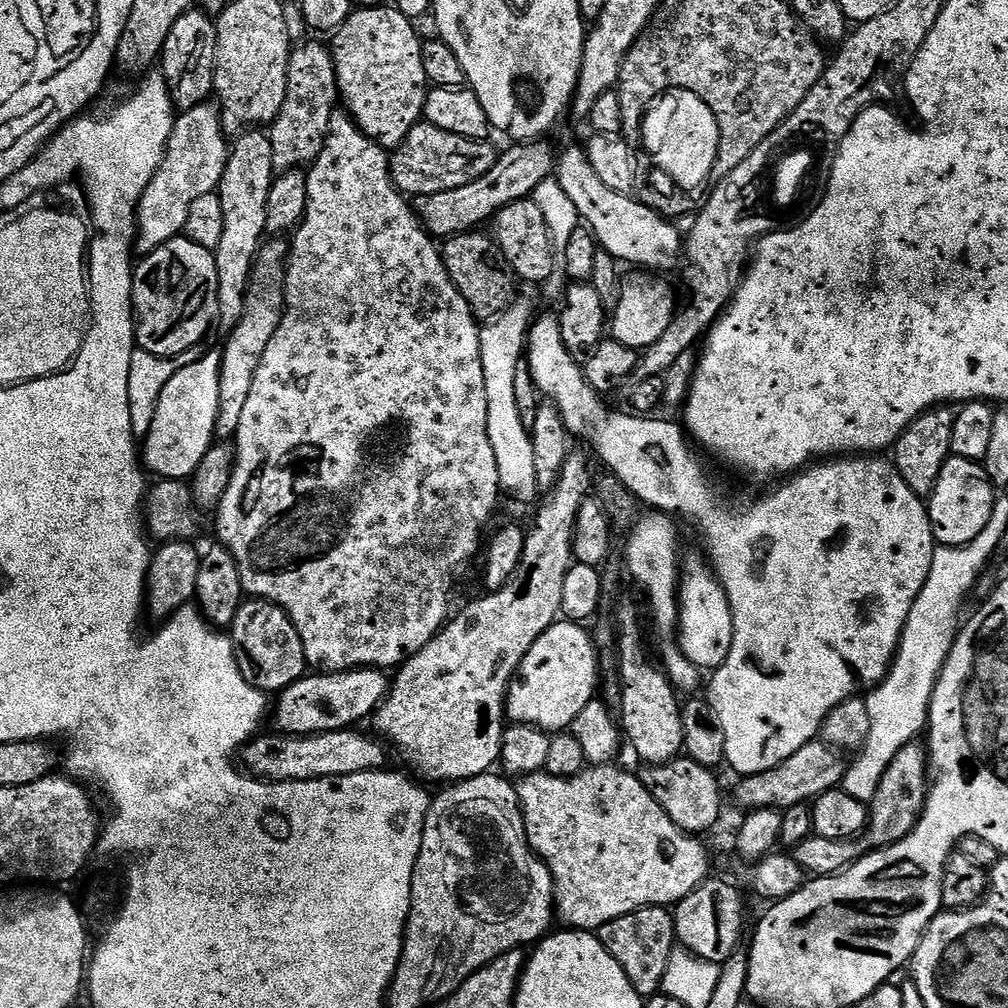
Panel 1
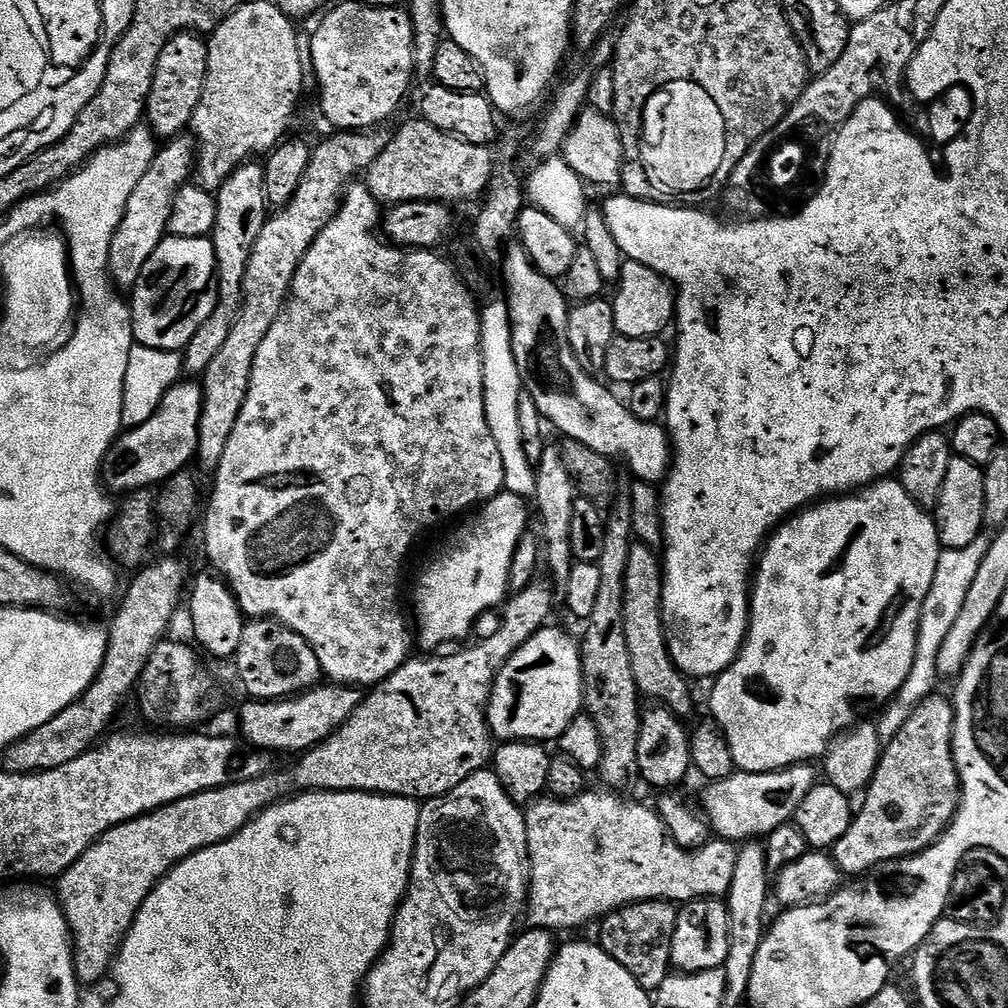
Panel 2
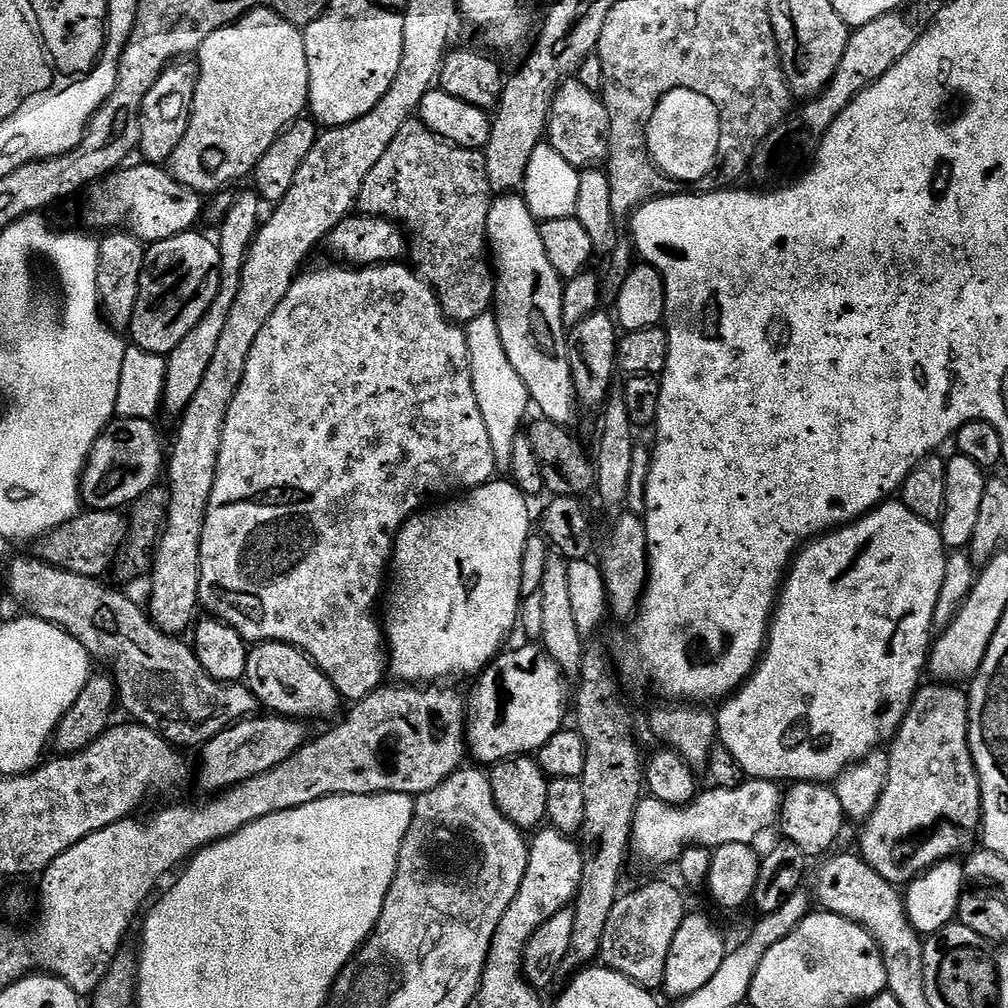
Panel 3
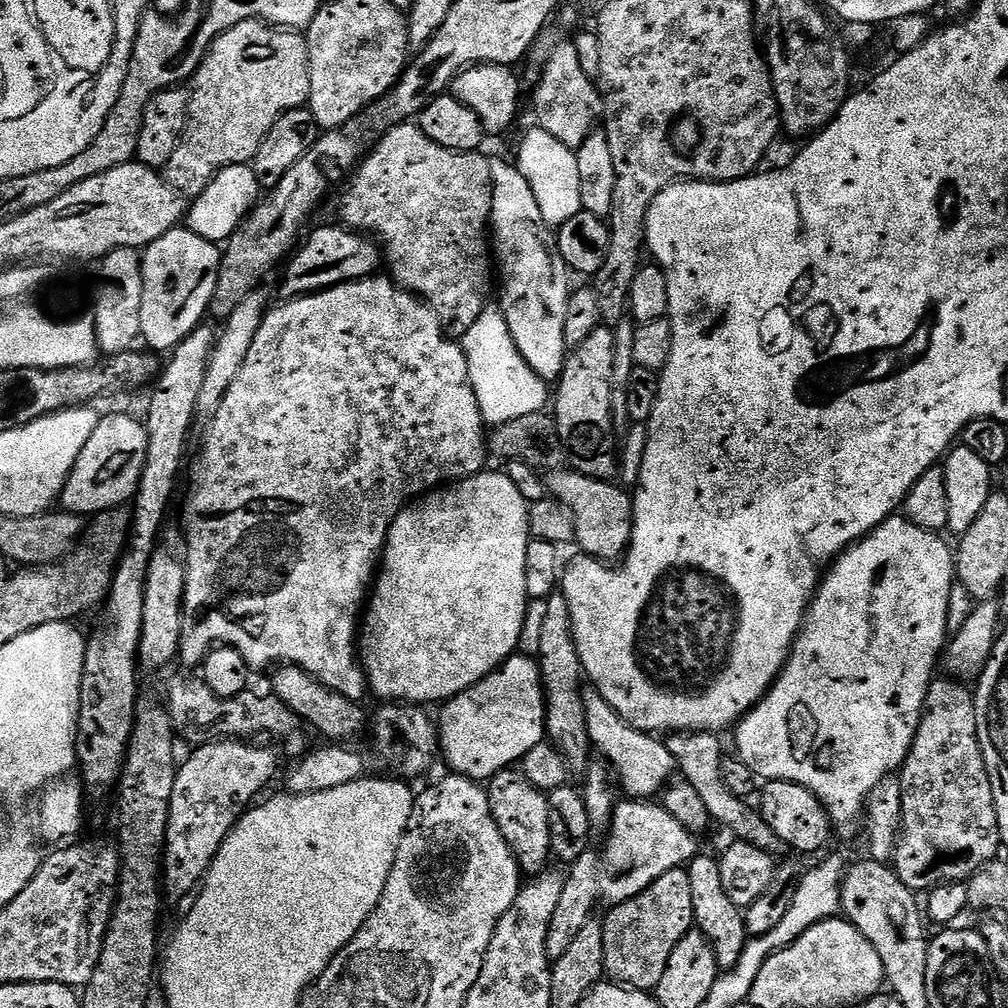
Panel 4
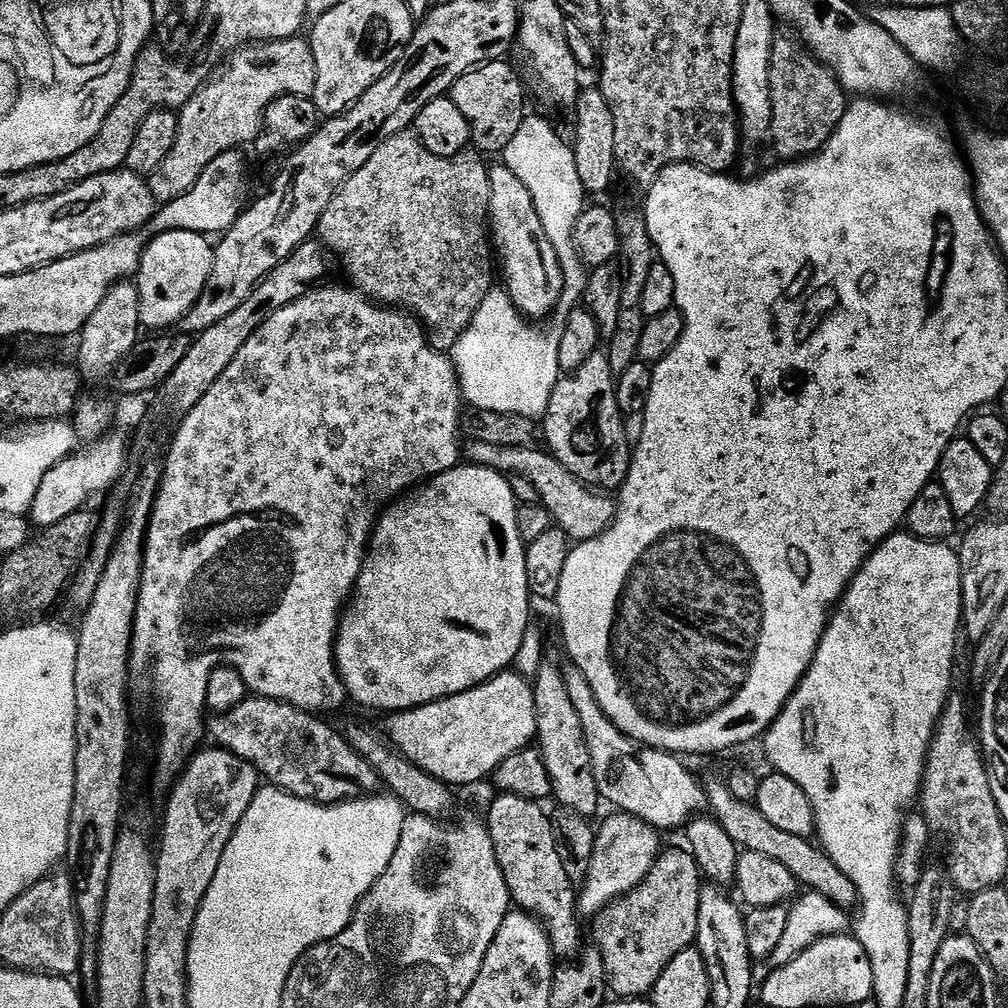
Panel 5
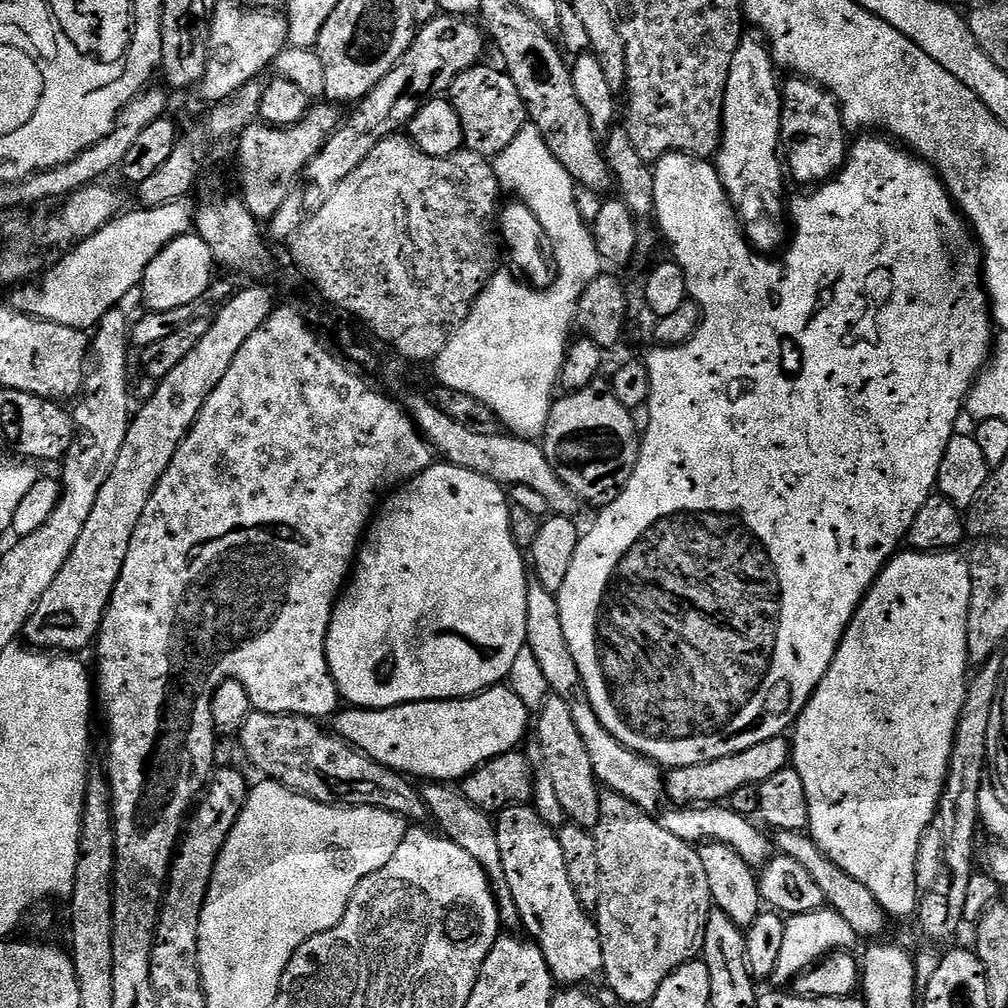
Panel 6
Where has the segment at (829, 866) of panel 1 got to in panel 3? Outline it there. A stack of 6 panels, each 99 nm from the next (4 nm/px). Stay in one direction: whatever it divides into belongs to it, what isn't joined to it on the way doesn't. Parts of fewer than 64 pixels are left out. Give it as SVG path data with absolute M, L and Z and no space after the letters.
M935 682L917 688L912 705L908 708L900 729L892 737L887 753L890 770L886 786L878 798L878 806L874 806L867 820L863 821L864 833L860 836L858 854L891 884L907 886L935 864L952 860L959 852L967 853L975 840L977 843L982 828L984 811L980 776L976 773L968 741L967 691L955 684Z

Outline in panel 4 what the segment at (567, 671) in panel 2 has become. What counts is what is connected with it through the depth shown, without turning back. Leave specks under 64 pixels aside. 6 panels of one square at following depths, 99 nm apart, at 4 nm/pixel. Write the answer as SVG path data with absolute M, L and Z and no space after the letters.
M513 654L474 687L453 696L438 715L439 751L457 776L487 782L523 761L534 746L546 740L546 693L540 665L528 656Z

